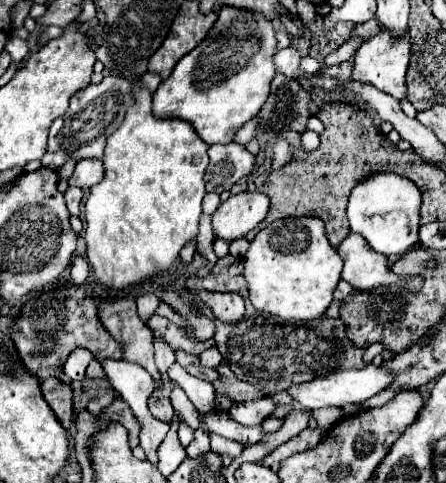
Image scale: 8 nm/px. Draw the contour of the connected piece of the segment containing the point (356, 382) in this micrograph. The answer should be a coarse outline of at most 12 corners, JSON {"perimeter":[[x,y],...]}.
{"perimeter":[[374,363],[288,391],[310,409],[364,403],[394,383]]}

